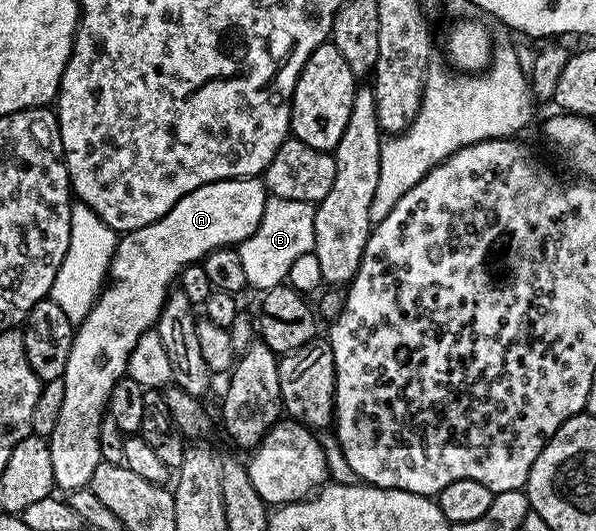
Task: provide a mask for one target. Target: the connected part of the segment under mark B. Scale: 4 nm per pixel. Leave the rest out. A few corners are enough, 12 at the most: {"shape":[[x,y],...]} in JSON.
{"shape":[[268,199],[237,245],[252,289],[284,283],[314,249],[314,204]]}

